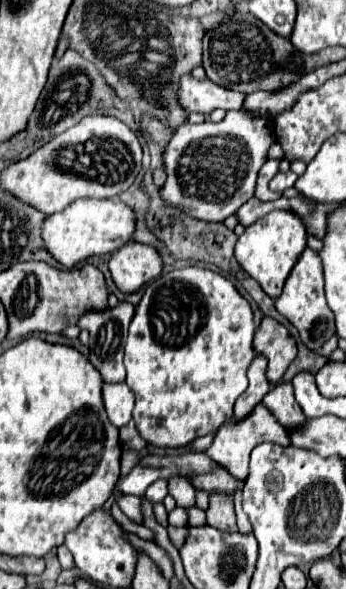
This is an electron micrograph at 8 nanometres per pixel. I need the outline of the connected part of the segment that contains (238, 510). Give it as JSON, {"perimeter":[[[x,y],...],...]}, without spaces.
{"perimeter":[[[237,491],[234,494],[234,509],[237,519],[237,526],[240,532],[248,534],[253,532],[252,524],[242,508],[242,492]]]}

